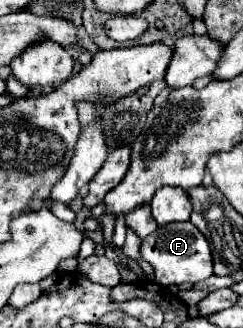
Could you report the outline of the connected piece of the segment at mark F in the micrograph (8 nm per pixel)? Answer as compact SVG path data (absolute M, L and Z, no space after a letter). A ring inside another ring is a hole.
M191 221L185 223L169 223L157 227L155 233L147 235L141 241L141 257L153 267L155 281L163 287L169 285L181 285L181 283L199 283L213 275L213 261L211 261L211 249L207 239L197 231L197 227Z

